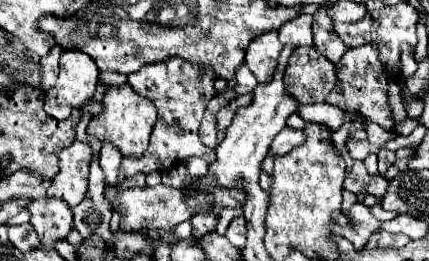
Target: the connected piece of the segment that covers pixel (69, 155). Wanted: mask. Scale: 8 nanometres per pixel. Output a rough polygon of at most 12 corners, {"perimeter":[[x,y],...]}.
{"perimeter":[[74,141],[58,153],[50,197],[76,207],[88,187],[92,151]]}

